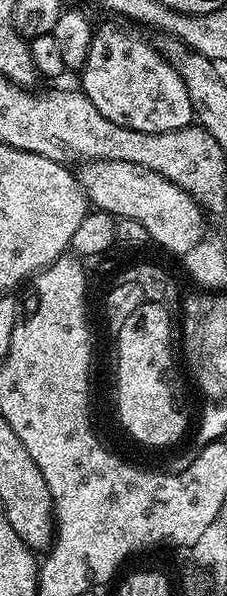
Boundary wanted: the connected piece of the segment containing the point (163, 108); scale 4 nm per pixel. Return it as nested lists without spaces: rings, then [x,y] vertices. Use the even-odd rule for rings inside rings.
[[[105,27],[94,30],[91,49],[87,53],[87,61],[79,72],[80,90],[107,117],[107,121],[115,121],[115,125],[123,125],[123,129],[135,129],[139,133],[155,133],[162,135],[168,131],[178,131],[194,122],[191,97],[187,97],[187,85],[183,85],[183,77],[161,56],[160,50],[153,47],[145,39],[124,31],[121,27]]]

